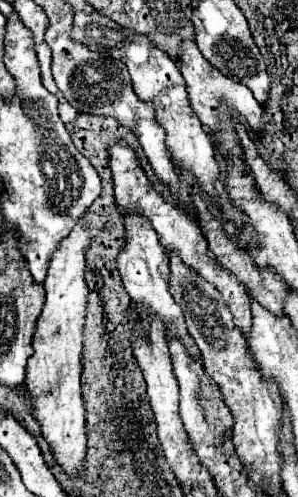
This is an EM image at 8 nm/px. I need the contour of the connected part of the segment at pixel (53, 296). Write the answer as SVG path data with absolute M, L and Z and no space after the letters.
M73 228L69 236L61 240L61 246L49 260L45 278L45 306L37 318L33 334L33 356L27 360L25 388L29 392L31 416L39 422L43 438L51 446L55 462L69 478L83 476L83 460L87 454L85 434L85 408L81 398L81 352L83 352L83 320L87 314L89 288L85 284L85 252L93 238L87 228Z

